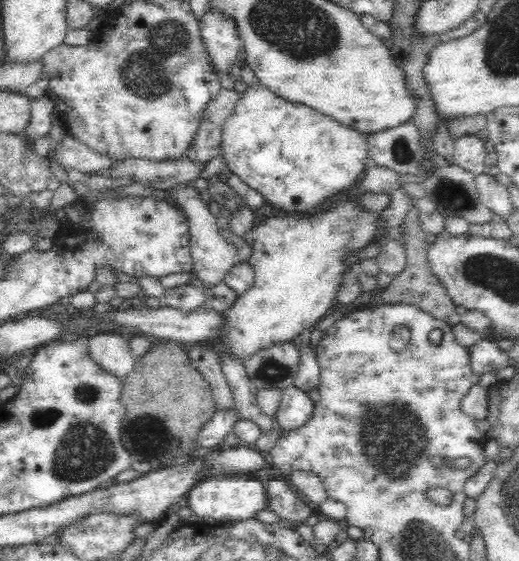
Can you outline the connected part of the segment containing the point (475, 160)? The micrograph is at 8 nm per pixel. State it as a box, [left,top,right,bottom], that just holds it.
[451,134,487,175]

